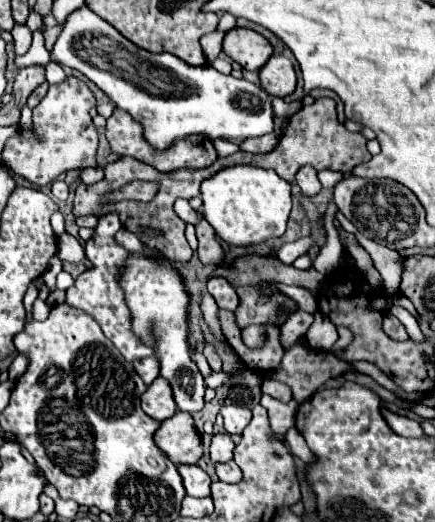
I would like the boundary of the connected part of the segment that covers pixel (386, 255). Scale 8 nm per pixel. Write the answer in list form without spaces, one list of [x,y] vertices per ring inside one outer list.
[[[339,210],[336,212],[336,219],[341,220],[343,230],[349,232],[349,234],[353,234],[353,236],[357,238],[357,242],[371,254],[371,258],[373,258],[373,262],[375,262],[375,268],[381,272],[381,276],[383,276],[383,280],[385,280],[385,290],[387,290],[389,294],[395,294],[395,292],[399,290],[397,274],[403,274],[403,270],[399,270],[399,268],[403,268],[403,266],[401,266],[401,256],[399,256],[397,252],[385,248],[385,246],[382,246],[379,242],[373,242],[373,240],[361,236],[361,234],[357,234],[357,232],[355,232],[357,228],[353,228],[351,222],[349,222],[347,218],[343,218],[343,214],[341,214]]]

